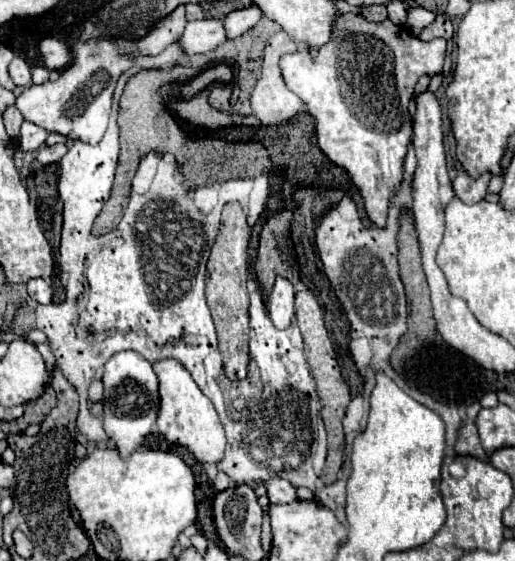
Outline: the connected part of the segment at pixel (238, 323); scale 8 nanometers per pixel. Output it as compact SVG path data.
M231 202L223 208L221 230L211 248L211 256L207 262L207 296L209 308L213 314L213 322L217 328L219 352L223 356L225 376L229 380L243 380L247 376L249 364L249 294L247 294L247 244L249 244L251 228L247 226L245 212L239 202Z

